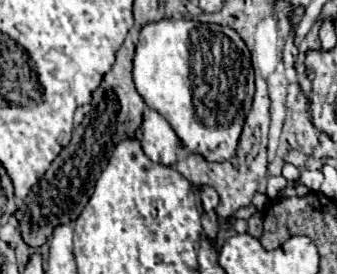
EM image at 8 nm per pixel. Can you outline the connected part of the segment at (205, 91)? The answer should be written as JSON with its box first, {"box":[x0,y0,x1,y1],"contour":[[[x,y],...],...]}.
{"box":[133,19,255,163],"contour":[[[185,19],[149,23],[135,47],[133,79],[145,103],[169,121],[181,147],[215,163],[235,157],[255,95],[255,73],[247,45],[233,29],[227,27],[225,33],[221,25]]]}

